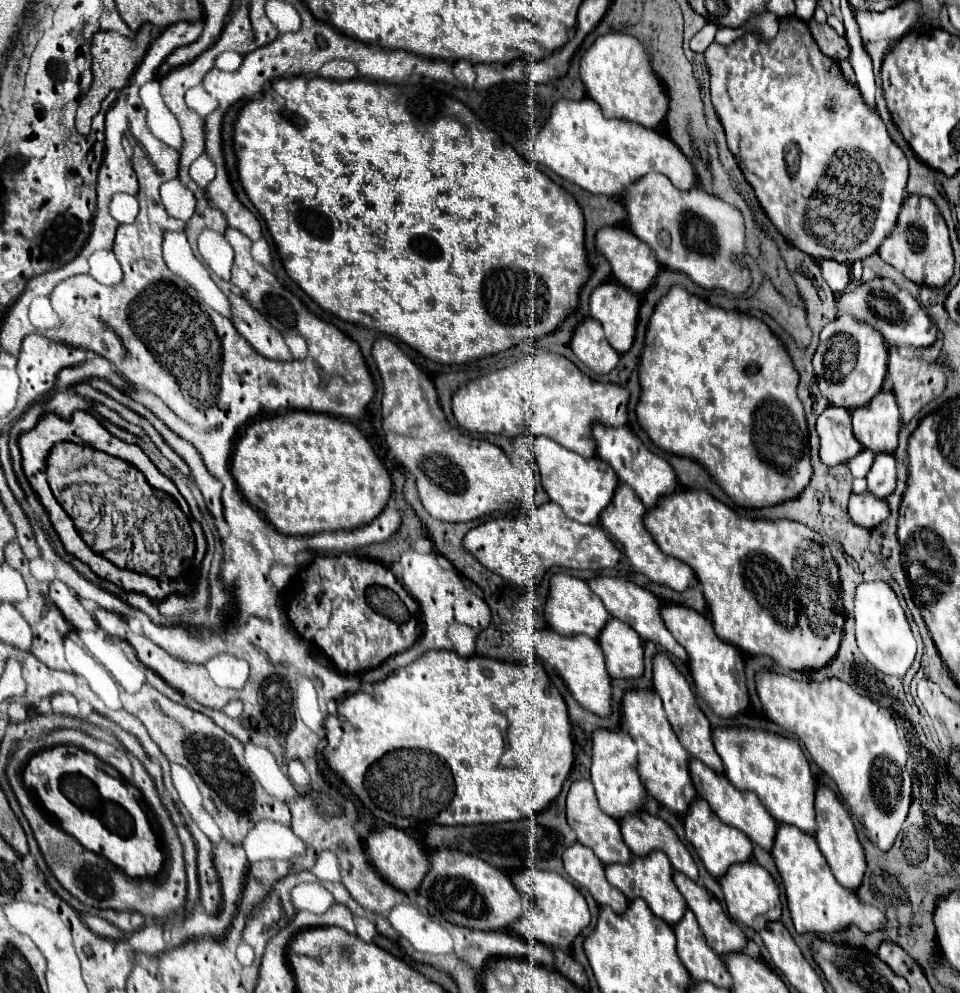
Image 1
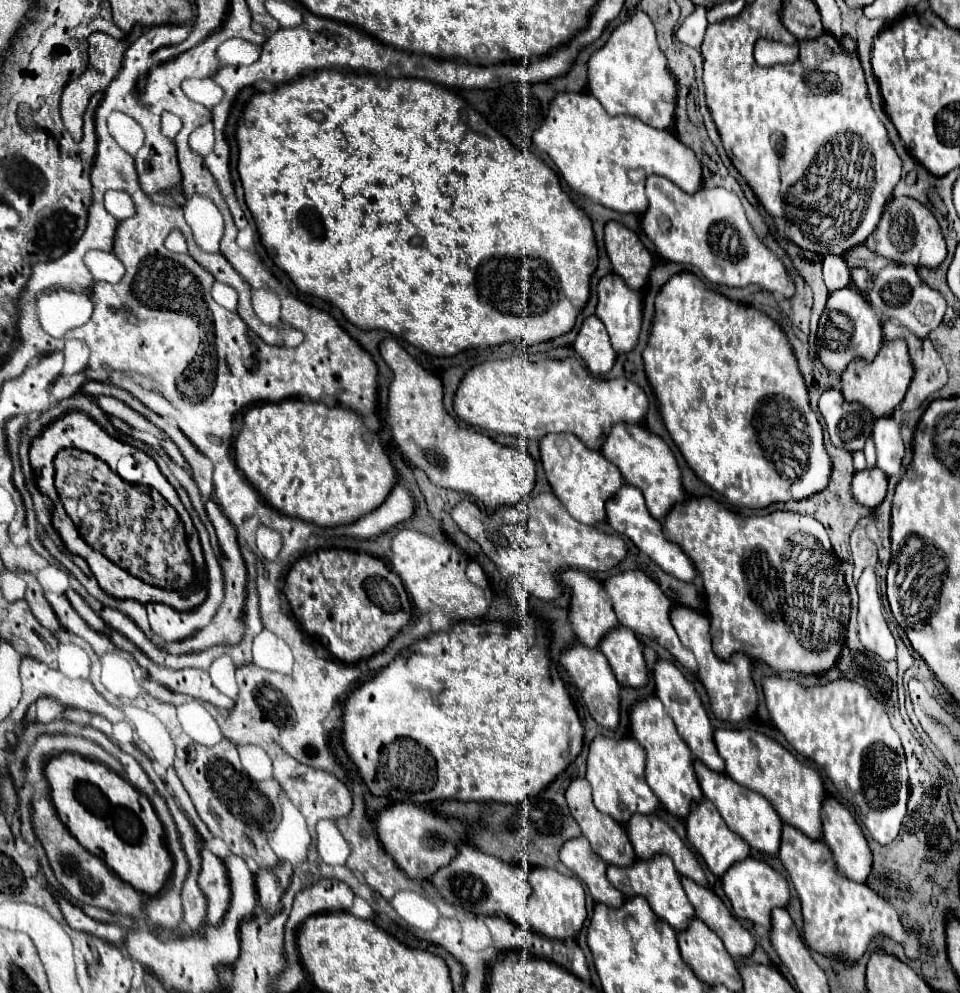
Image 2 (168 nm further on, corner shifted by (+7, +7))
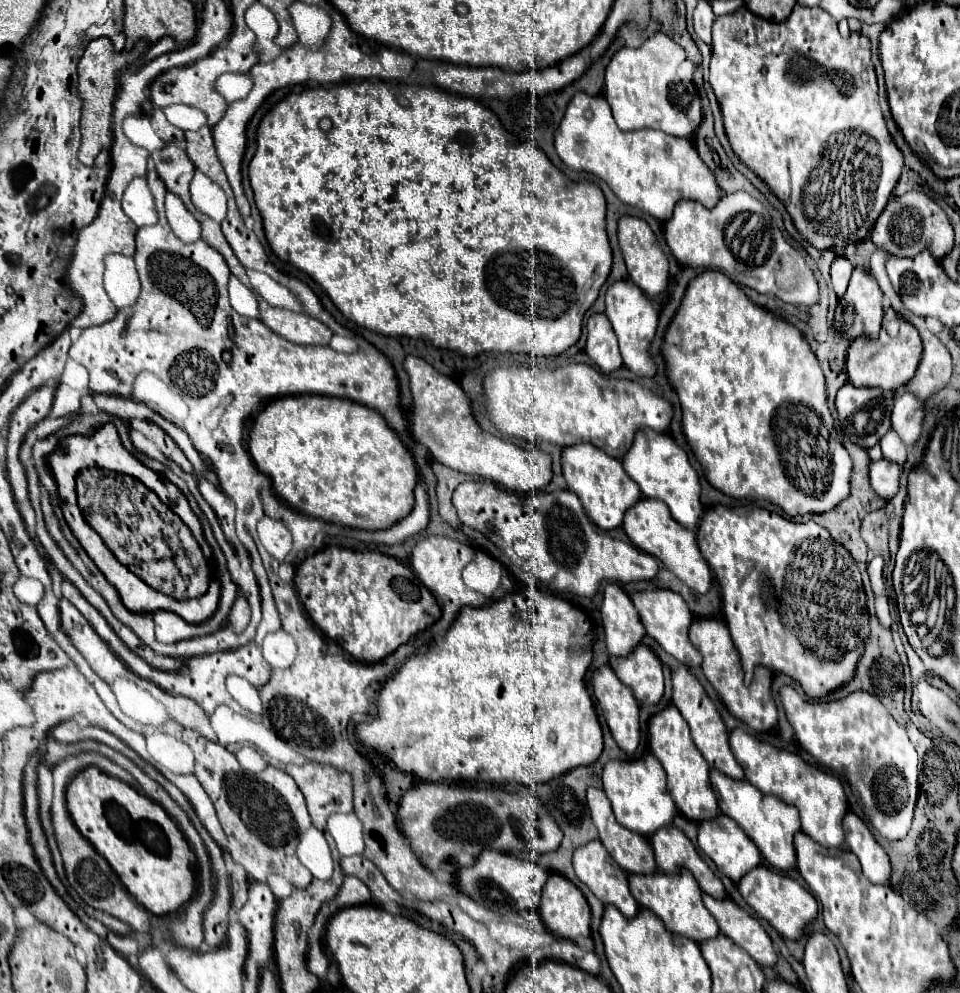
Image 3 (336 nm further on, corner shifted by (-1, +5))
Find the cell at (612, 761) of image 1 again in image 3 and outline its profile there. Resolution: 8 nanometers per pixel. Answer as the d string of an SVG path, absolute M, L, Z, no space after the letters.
M644 755L640 759L628 759L628 761L618 761L618 759L608 761L602 773L602 787L622 827L648 837L660 827L672 823L676 805L666 791L666 771L654 755Z

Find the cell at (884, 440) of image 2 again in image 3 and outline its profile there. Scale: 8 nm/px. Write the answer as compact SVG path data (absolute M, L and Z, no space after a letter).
M908 393L896 397L892 409L892 431L896 431L896 435L902 439L906 447L918 441L922 431L922 419L924 413L918 399L912 399L912 395Z

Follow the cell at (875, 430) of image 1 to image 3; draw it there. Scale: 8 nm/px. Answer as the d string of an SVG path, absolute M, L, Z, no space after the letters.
M888 307L880 337L876 341L860 337L850 345L848 377L854 387L878 387L882 391L894 393L906 383L910 383L920 365L920 359L922 359L922 341L918 331L910 323L904 323L904 319L900 319L900 315L892 307Z

